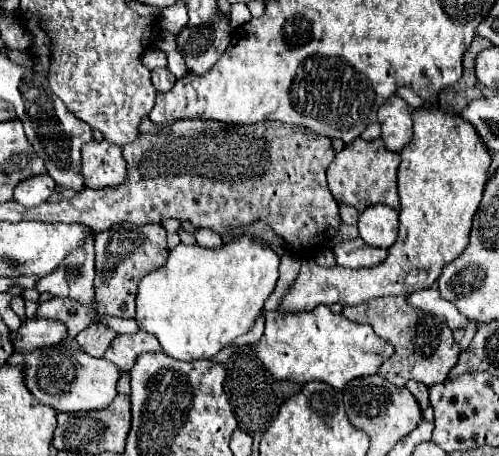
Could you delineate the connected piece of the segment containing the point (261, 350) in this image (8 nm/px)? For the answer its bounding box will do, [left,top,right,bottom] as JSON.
[257,305,395,389]

